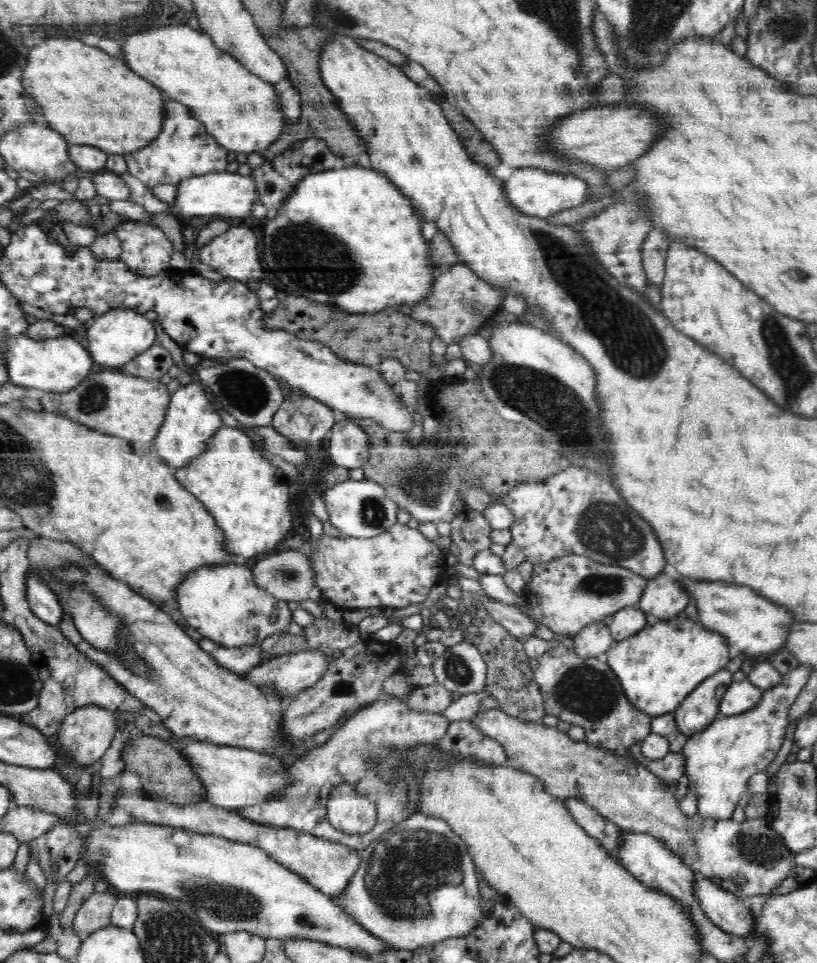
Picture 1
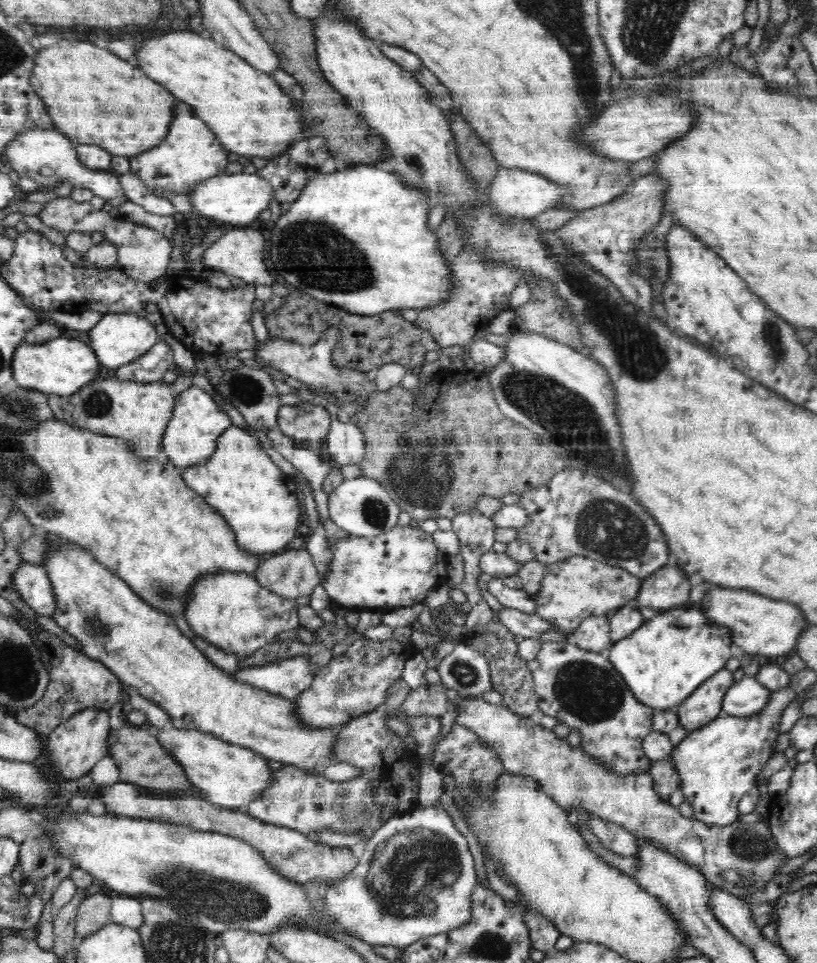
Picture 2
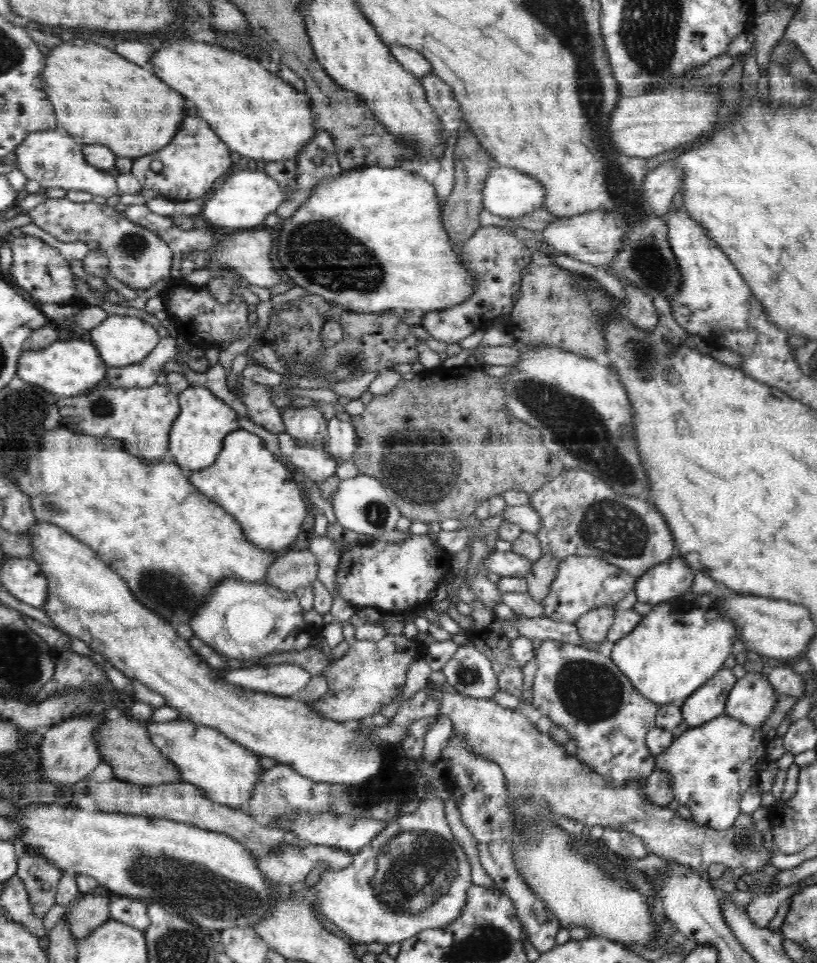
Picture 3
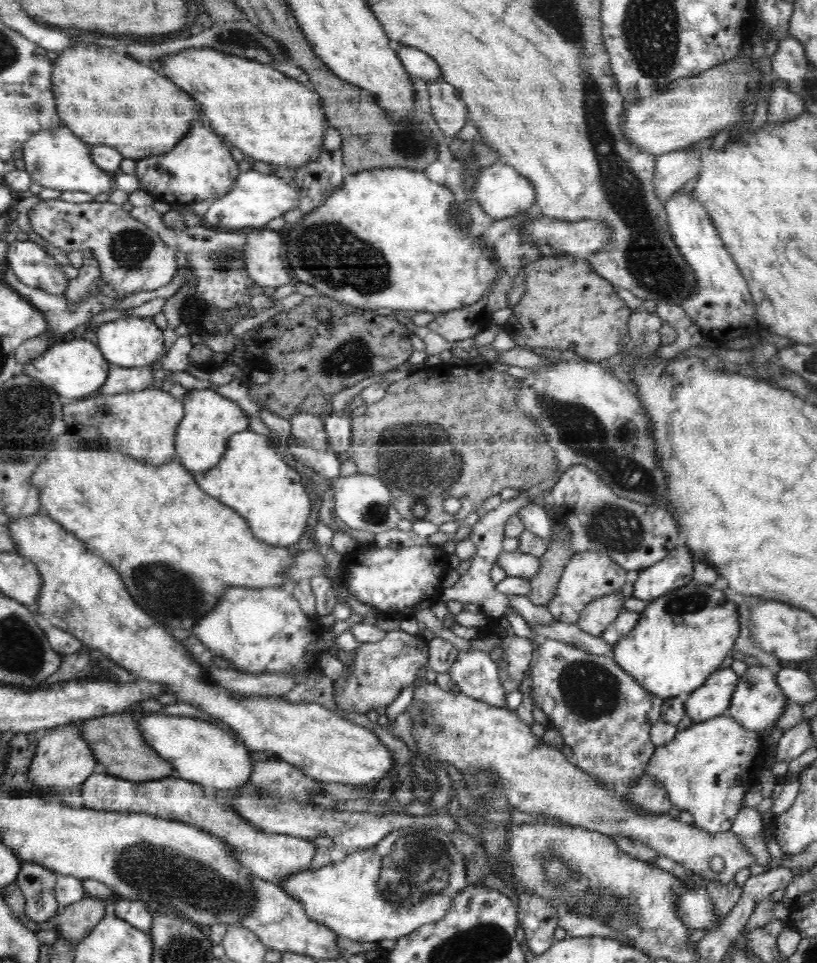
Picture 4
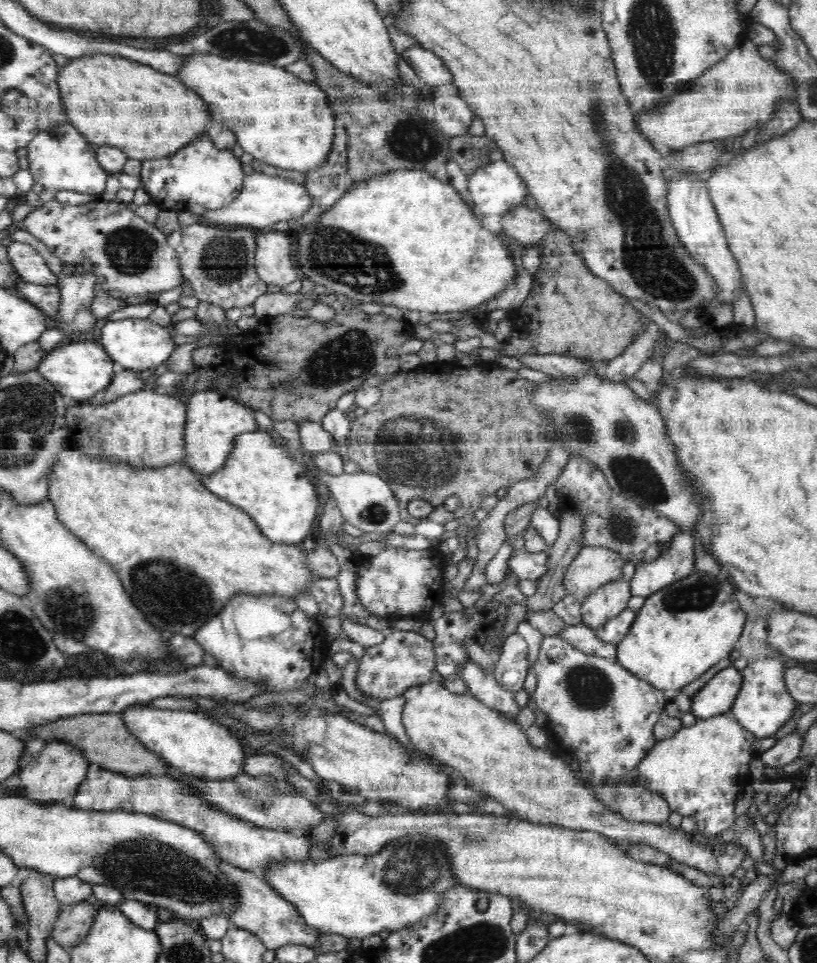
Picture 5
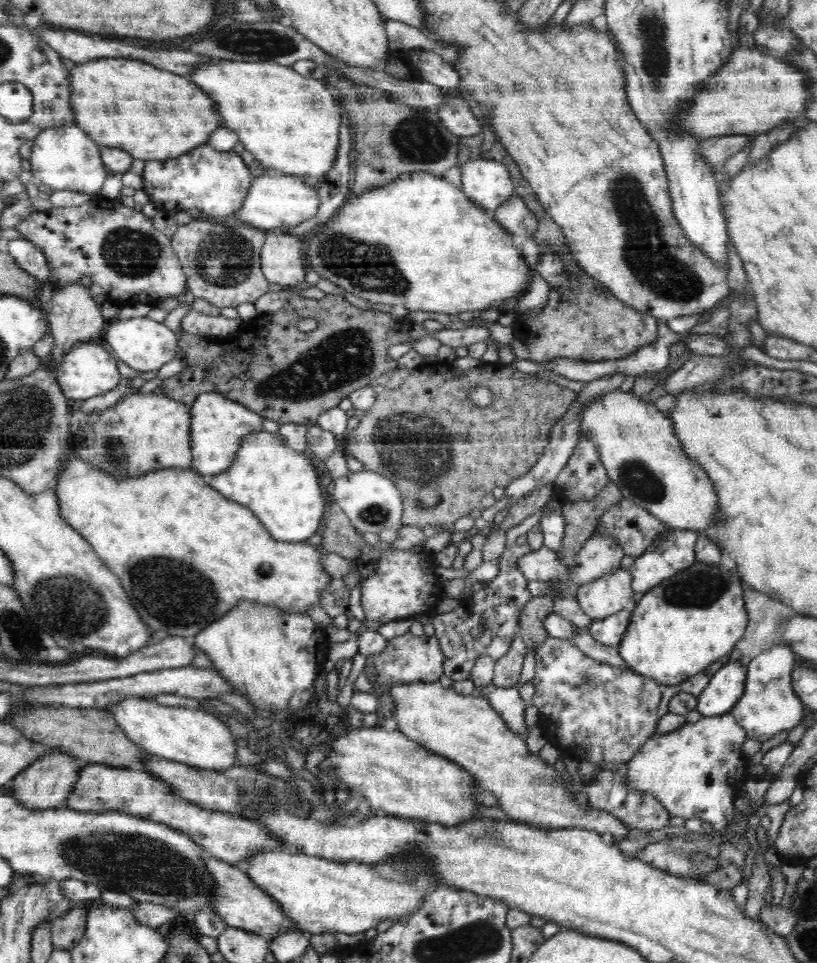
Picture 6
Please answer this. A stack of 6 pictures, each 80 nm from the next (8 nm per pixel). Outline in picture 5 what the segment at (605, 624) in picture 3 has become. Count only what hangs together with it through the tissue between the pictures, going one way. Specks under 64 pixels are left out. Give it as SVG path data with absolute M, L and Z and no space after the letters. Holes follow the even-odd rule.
M619 578L617 582L607 583L582 604L581 624L596 630L626 609L631 597L631 582Z

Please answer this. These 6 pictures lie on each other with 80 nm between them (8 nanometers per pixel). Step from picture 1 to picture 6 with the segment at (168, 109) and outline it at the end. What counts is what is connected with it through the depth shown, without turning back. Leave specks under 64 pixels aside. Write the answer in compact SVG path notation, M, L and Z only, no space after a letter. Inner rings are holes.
M208 143L201 144L179 157L146 161L143 168L143 190L158 210L180 212L200 208L201 216L221 220L241 206L254 182L242 157L233 150L218 151Z

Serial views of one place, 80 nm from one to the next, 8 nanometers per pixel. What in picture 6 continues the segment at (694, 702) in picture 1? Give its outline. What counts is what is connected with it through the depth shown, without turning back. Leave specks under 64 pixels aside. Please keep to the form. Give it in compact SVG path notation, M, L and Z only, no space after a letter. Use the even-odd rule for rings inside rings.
M740 659L720 668L697 696L695 709L703 717L730 713L744 692L747 668L748 666L745 667Z

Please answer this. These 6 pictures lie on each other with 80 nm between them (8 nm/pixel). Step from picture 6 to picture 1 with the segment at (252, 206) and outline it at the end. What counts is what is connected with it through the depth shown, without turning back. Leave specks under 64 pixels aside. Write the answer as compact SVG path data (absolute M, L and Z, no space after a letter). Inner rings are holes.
M214 172L196 178L188 178L188 180L182 182L180 186L176 187L176 197L174 204L170 207L171 211L177 212L182 218L186 216L214 216L217 214L220 218L244 218L244 216L250 216L252 205L254 202L258 202L258 185L254 183L254 179L250 179L250 176L240 176L240 174L230 174L230 172Z

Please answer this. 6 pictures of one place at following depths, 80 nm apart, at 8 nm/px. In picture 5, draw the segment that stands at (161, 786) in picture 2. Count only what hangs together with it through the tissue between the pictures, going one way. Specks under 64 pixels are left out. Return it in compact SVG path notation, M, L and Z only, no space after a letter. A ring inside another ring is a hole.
M122 713L78 714L70 718L60 718L50 724L32 726L28 730L31 731L34 739L41 738L44 742L56 739L78 747L93 767L101 767L104 770L112 770L129 776L168 773L168 763L156 753L148 750L130 733L130 729L126 728L126 723L122 720Z

